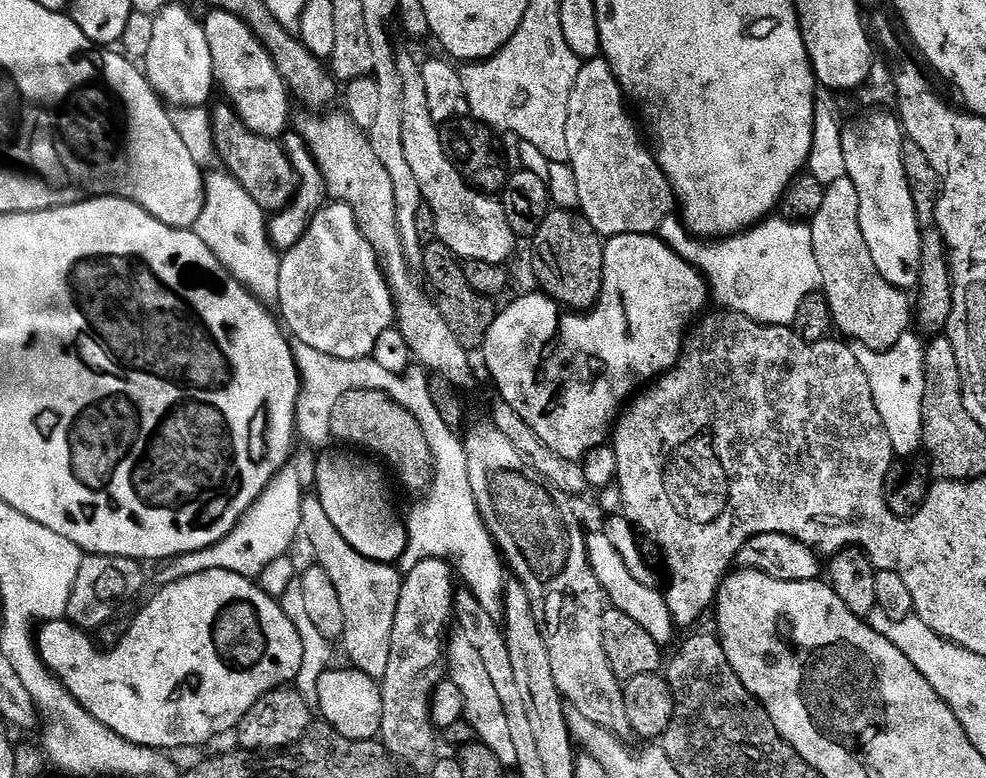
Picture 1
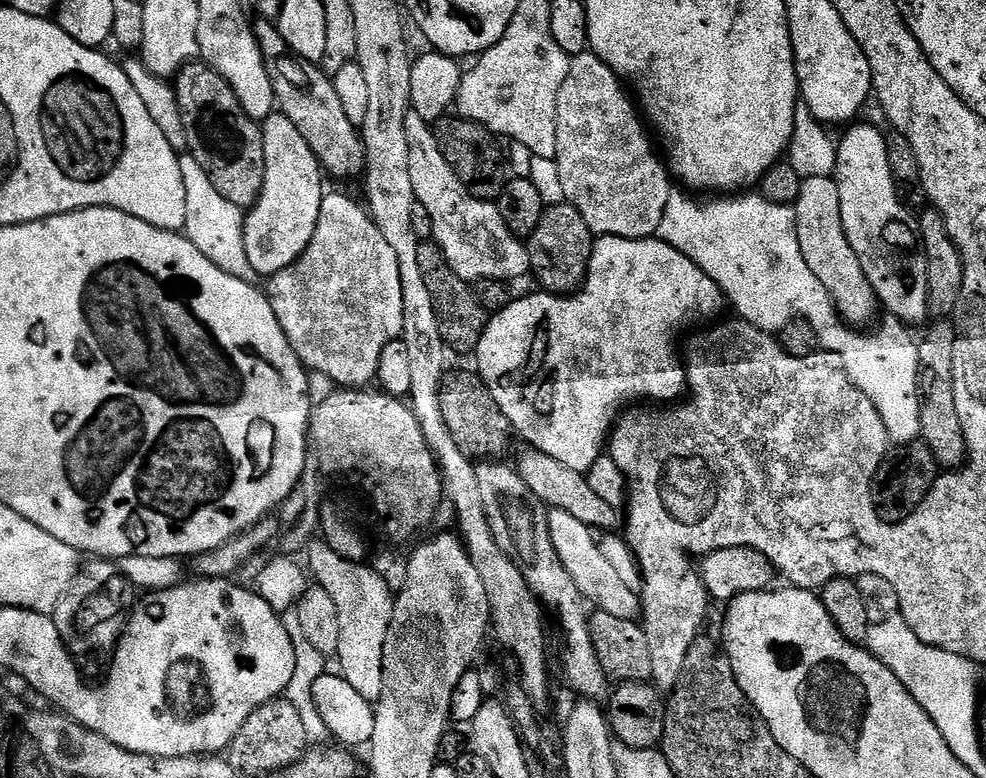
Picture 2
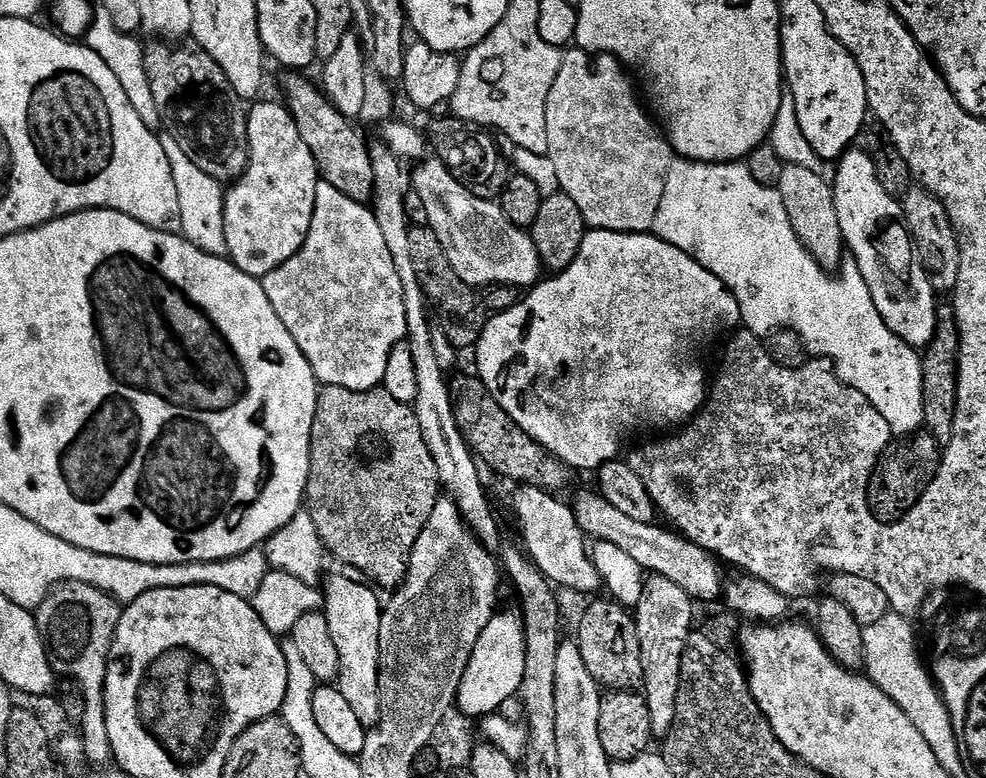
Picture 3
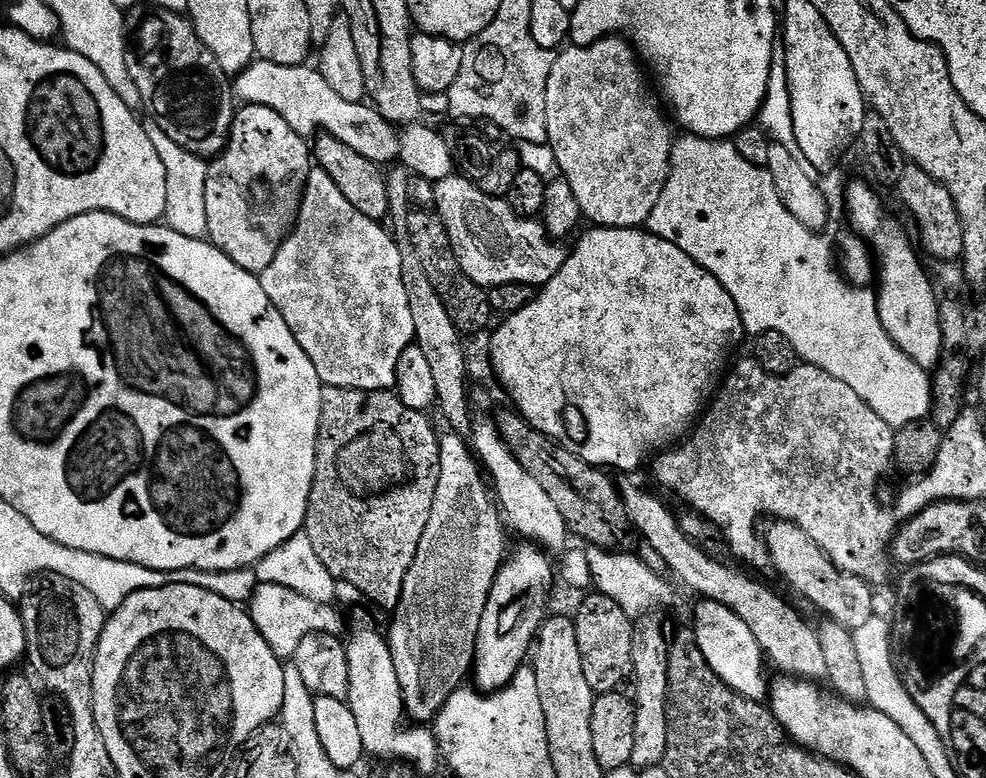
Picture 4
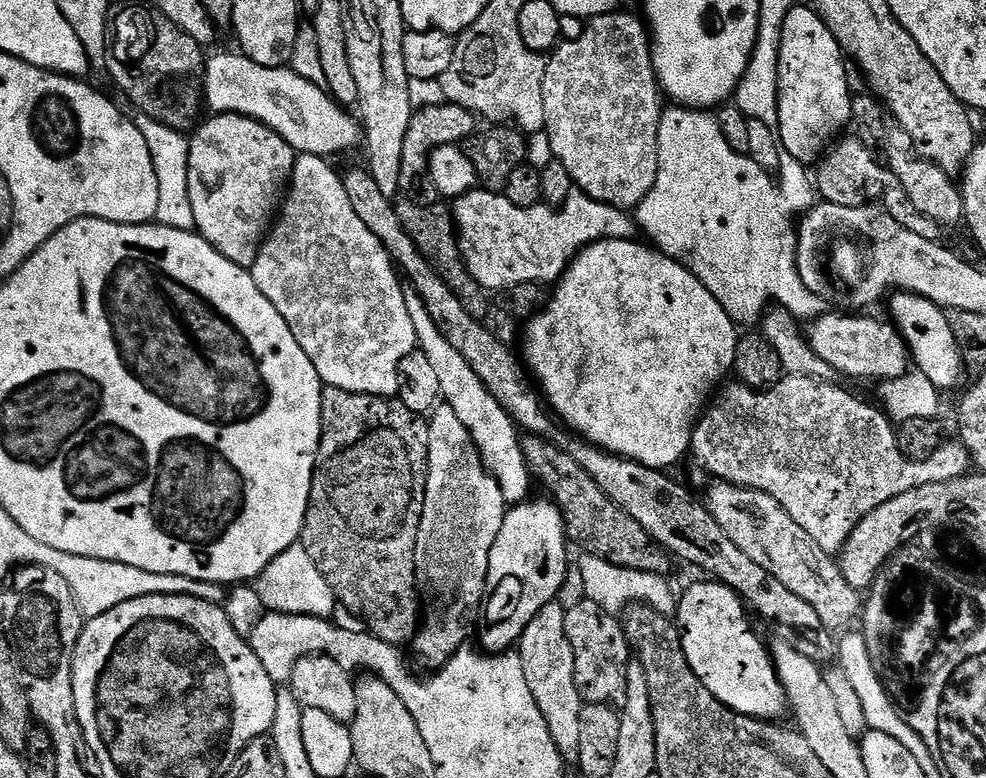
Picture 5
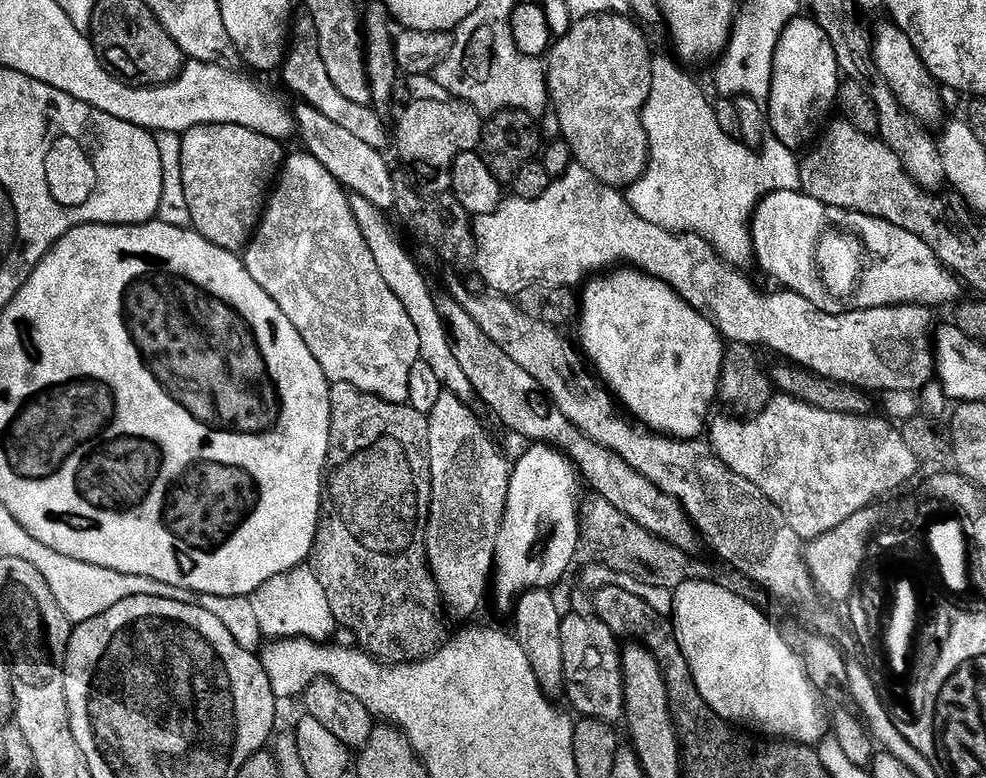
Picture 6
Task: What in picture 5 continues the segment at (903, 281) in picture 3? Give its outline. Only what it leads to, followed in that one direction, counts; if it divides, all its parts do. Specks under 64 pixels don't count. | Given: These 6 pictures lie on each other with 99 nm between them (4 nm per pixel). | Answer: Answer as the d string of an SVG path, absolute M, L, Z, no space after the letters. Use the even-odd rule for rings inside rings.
M897 291L891 300L890 320L904 335L911 363L923 376L930 378L930 382L934 382L938 390L954 387L959 382L960 375L965 375L966 369L964 363L960 361L960 347L954 338L954 330L950 330L948 325L948 312L912 292Z

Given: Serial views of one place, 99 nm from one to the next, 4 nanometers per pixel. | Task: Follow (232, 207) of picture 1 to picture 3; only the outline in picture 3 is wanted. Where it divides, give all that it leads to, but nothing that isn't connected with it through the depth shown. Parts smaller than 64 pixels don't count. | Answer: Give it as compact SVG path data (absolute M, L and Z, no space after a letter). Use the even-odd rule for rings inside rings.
M171 134L160 136L160 145L166 150L166 156L174 174L174 184L178 186L178 206L182 226L180 232L185 240L189 240L196 248L209 252L211 256L228 256L226 242L226 226L224 225L224 198L225 189L221 181L215 180L210 174L206 174L182 150L176 137Z

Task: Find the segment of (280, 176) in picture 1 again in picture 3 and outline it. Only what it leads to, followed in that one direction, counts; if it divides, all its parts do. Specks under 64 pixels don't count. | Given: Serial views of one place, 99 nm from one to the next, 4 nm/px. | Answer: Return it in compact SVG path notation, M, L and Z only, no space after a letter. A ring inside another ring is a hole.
M152 42L156 44L148 44L147 47L145 47L144 50L144 64L148 68L148 77L150 78L150 84L152 86L152 89L154 90L154 98L156 99L156 104L159 106L160 115L162 117L163 123L166 125L172 124L172 128L170 128L171 135L176 137L177 142L182 146L182 150L186 150L186 154L190 154L190 158L195 162L195 164L200 167L203 172L206 174L210 174L213 176L215 180L221 181L221 182L235 182L240 179L240 175L242 175L243 172L248 168L248 113L249 109L246 107L245 101L241 100L239 94L236 93L234 90L234 86L230 86L230 78L226 78L226 74L222 70L222 66L218 66L218 62L214 62L214 58L210 58L210 54L206 54L203 52L199 47L191 46L192 48L180 48L184 46L177 46L175 43L172 42Z

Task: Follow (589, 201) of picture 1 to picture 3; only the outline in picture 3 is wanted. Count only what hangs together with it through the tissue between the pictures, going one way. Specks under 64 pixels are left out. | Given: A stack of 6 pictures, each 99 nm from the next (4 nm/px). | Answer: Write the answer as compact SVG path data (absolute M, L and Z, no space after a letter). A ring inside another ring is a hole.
M578 47L565 51L558 78L554 78L554 86L550 86L550 98L546 102L548 150L558 170L560 191L578 202L578 210L582 210L582 218L589 229L648 234L652 232L654 218L658 218L662 194L666 194L674 153L667 135L658 127L649 109L640 105L640 96L631 78L629 69L614 56L593 54Z

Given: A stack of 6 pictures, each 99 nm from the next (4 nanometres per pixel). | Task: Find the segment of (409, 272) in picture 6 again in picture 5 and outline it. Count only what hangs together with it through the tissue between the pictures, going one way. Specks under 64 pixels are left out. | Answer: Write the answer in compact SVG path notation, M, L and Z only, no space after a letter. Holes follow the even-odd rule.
M415 294L406 295L406 310L410 310L410 322L414 322L419 351L424 352L426 358L430 358L430 363L434 366L441 397L454 410L454 414L458 414L462 426L470 430L480 451L480 457L502 490L505 505L515 506L525 503L529 499L528 487L533 487L534 480L522 454L521 429L517 428L510 414L506 414L498 398L494 398L494 394L486 390L482 378L474 374L470 362L466 362L466 358L462 358L462 354L458 354L458 350L454 350L454 346L446 342L438 326L434 326L434 318L430 318L422 298Z

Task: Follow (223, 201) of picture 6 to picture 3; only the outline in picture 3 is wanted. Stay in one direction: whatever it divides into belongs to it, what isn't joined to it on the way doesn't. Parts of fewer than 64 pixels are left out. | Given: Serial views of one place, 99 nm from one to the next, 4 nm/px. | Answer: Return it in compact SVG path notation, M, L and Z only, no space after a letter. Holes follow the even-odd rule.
M253 103L248 113L248 168L240 175L240 179L227 189L224 198L224 225L226 226L228 256L238 270L242 270L246 274L257 278L269 276L274 270L278 270L278 266L282 266L282 262L294 258L294 254L298 254L298 250L302 250L302 246L309 236L310 223L313 222L314 206L317 205L317 186L322 183L322 177L316 159L313 156L313 151L310 150L310 146L307 146L306 142L302 139L302 134L298 130L298 126L294 122L292 115L288 112L287 107L283 103L260 103Z

